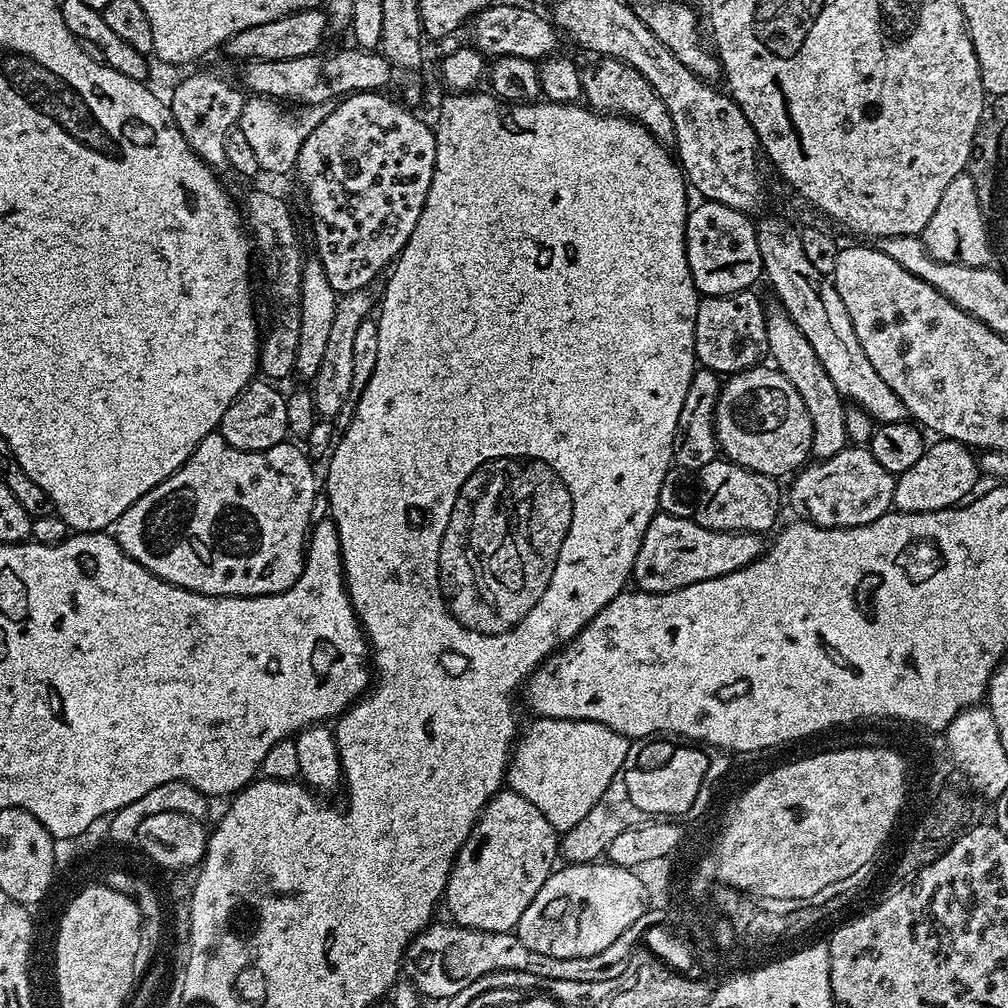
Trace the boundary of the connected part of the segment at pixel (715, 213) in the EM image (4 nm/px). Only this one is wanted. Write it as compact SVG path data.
M704 200L689 211L684 231L686 258L701 297L746 292L756 279L761 279L764 267L762 254L758 254L756 224L748 220L751 219L745 213L713 200Z

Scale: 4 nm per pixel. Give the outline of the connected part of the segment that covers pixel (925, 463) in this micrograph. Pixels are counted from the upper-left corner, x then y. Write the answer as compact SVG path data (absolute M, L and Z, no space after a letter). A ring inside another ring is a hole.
M940 438L935 442L937 444L929 443L925 447L922 458L918 458L918 462L910 466L910 470L896 476L892 499L895 511L937 512L943 508L955 508L977 491L976 479L981 479L982 473L973 449L956 440Z

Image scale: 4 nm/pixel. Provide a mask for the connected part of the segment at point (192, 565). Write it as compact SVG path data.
M219 431L211 432L202 442L198 442L196 449L190 454L187 462L181 466L170 478L166 478L158 486L154 486L134 506L126 510L114 525L116 543L120 549L134 562L138 562L146 570L150 570L158 578L170 582L179 588L197 592L203 596L273 596L294 586L296 579L304 573L306 559L306 541L310 536L310 525L313 523L312 507L316 504L316 472L312 464L295 448L291 442L278 446L270 446L270 450L261 452L243 452L230 446Z

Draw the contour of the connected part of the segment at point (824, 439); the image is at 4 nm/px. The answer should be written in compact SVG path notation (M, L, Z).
M772 302L765 307L764 317L768 339L767 355L770 360L772 356L771 363L776 371L781 372L788 379L790 386L794 386L794 390L798 390L798 398L802 398L802 406L806 406L806 414L810 414L811 455L816 460L834 458L834 454L838 454L850 444L846 430L846 418L849 413L846 401L841 396L838 386L830 382L830 374L826 374L826 366L822 366L818 354L814 354L814 346L806 342L806 334L798 330L798 326L790 318L788 311L778 302Z

